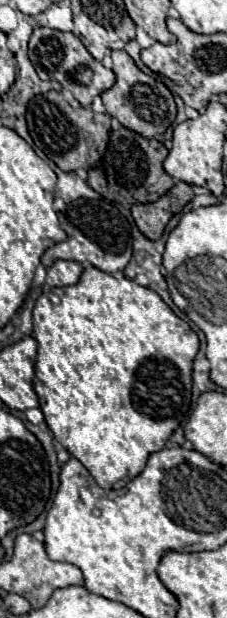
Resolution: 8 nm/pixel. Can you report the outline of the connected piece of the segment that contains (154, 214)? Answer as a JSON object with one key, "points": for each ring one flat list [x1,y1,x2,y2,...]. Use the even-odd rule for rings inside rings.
{"points":[[177,182,165,196,151,204,135,204,131,208,133,220,141,234,149,240,159,240,173,214,181,212,193,200,193,190,185,182]]}

